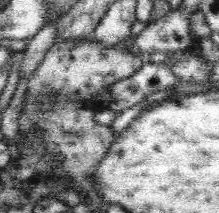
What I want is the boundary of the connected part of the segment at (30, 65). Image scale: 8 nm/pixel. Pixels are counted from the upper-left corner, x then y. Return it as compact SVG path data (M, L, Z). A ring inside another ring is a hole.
M56 23L47 24L29 40L30 43L24 50L25 56L19 71L20 80L21 70L24 71L25 79L28 79L29 75L43 62L42 58L46 55L46 52L58 42Z

